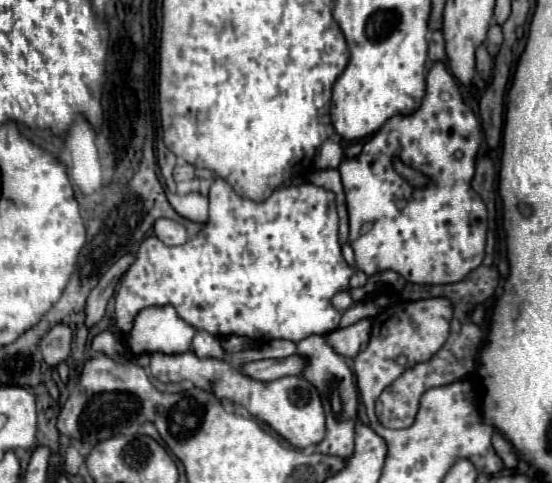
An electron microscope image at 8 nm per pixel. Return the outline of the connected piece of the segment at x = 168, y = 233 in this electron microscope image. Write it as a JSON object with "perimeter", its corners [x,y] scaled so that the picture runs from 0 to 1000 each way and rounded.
{"perimeter":[[[286,453],[279,466],[279,487],[304,507],[330,507],[341,499],[337,470],[312,453]]]}

